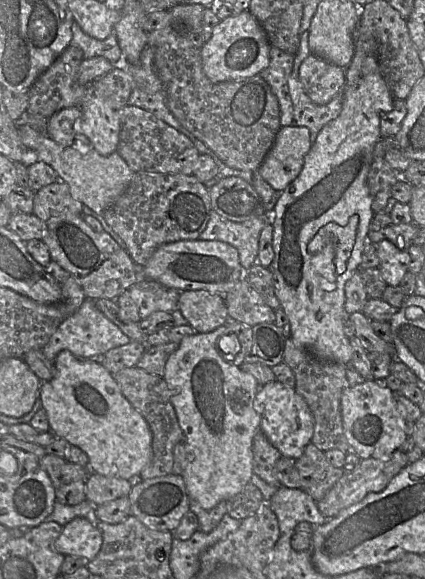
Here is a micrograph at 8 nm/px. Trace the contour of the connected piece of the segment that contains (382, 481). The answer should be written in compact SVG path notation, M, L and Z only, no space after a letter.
M396 450L390 457L383 460L374 458L361 460L355 469L342 475L325 497L317 502L317 507L326 519L331 519L342 510L362 501L368 494L384 490L408 464L407 454L401 450Z

